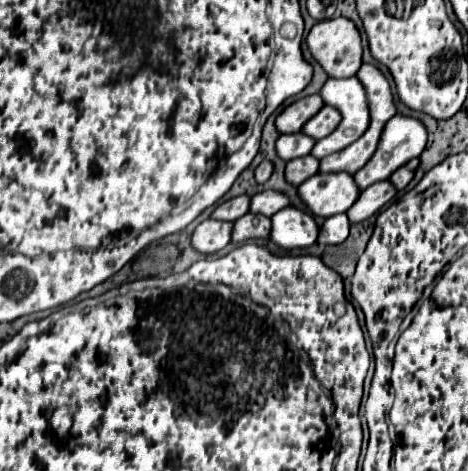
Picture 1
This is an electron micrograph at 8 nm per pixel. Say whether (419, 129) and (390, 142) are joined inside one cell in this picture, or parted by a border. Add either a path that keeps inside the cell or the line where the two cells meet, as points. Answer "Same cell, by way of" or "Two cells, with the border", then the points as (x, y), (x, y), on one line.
Same cell, by way of (399, 133)

